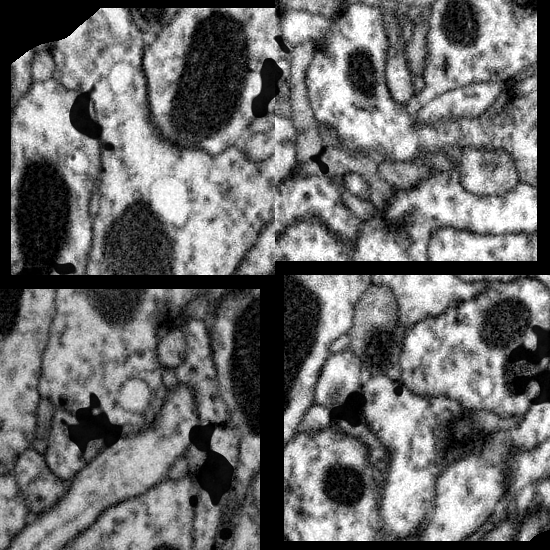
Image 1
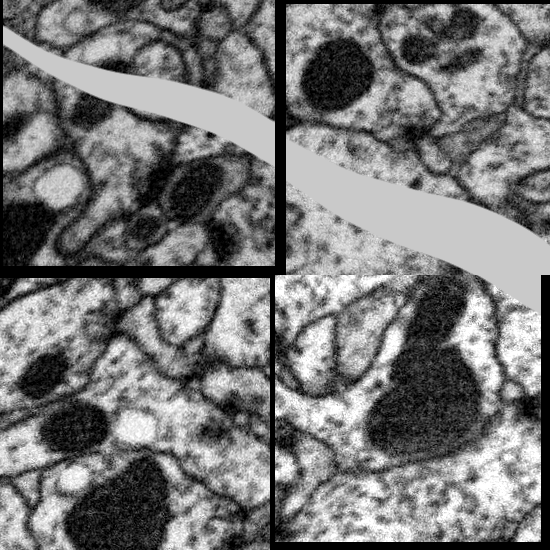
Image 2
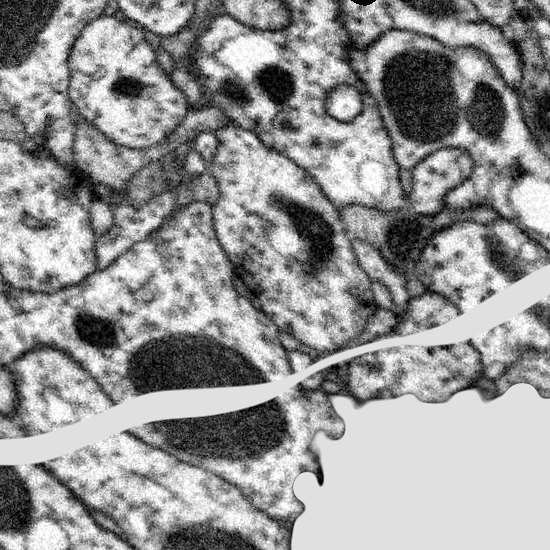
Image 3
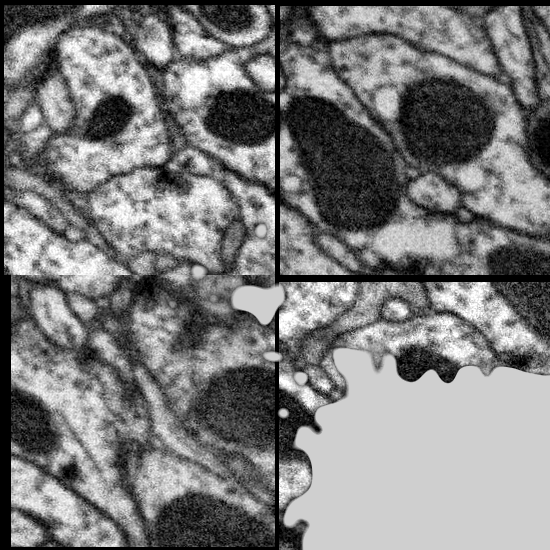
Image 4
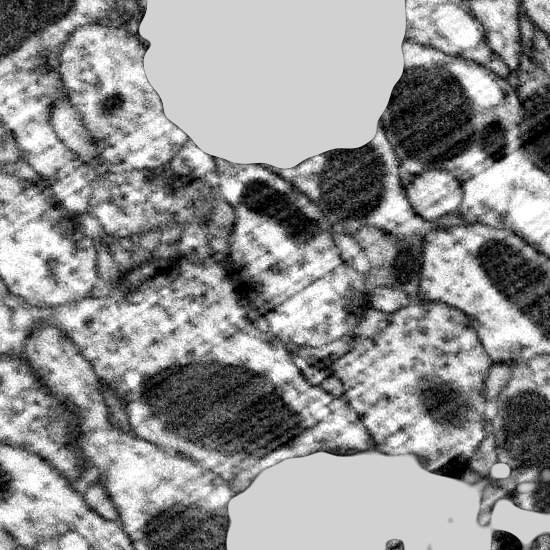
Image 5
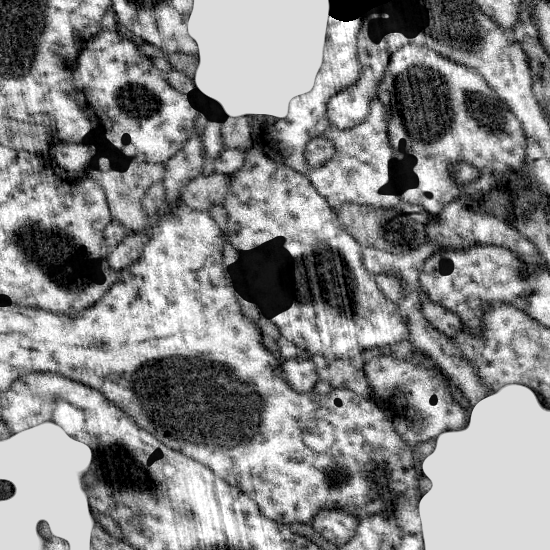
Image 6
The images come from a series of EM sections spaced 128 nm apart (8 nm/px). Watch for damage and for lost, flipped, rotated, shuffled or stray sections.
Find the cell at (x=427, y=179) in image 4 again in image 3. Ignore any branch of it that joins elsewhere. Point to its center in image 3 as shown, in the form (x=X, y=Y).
(x=444, y=171)

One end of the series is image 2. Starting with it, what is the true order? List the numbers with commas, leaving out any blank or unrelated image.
2, 1, 6, 3, 5, 4

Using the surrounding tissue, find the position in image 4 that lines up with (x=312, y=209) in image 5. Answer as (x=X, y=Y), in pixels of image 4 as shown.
(x=317, y=215)

